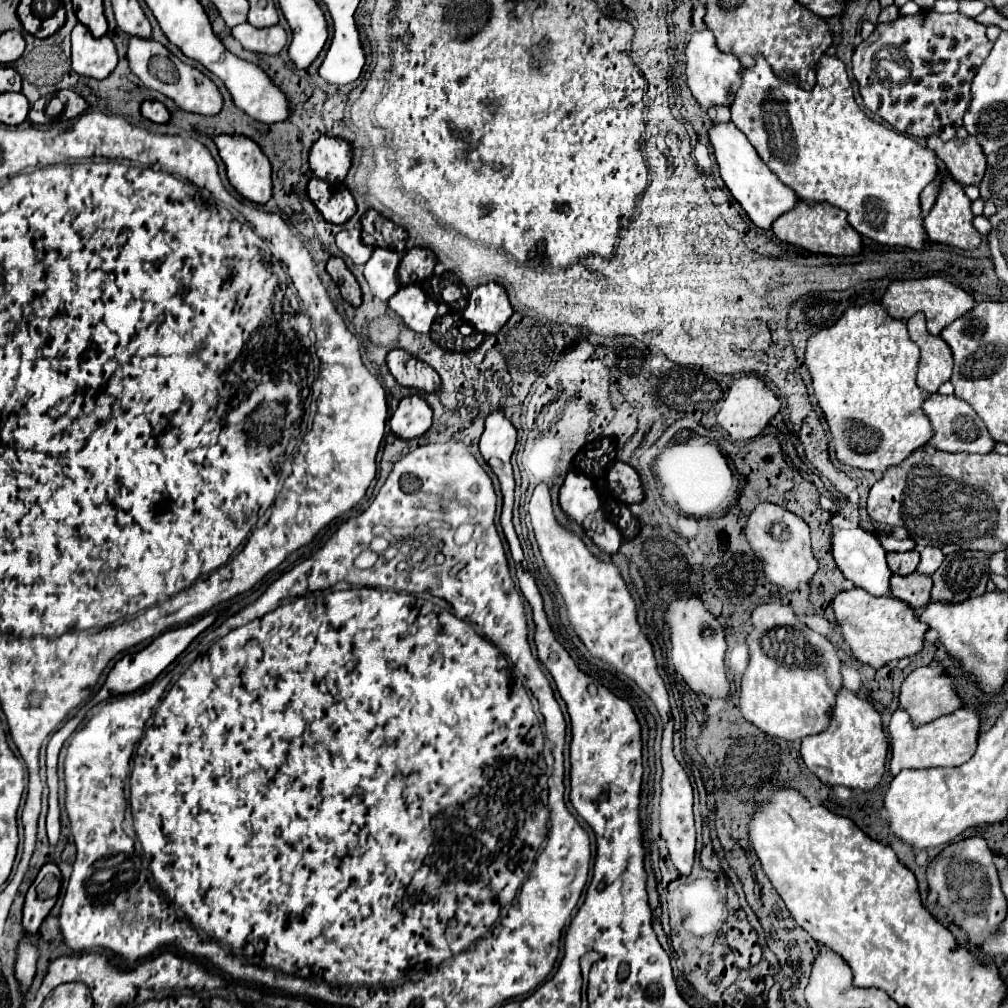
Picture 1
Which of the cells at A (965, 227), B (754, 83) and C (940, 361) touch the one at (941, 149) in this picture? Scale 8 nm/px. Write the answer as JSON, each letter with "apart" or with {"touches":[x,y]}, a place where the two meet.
{"A":{"touches":[955,181]},"B":{"touches":[933,151]},"C":"apart"}

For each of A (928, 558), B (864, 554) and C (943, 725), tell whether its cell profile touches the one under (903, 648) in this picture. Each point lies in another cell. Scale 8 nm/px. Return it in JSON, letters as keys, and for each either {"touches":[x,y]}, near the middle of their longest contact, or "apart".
{"A":"apart","B":{"touches":[872,594]},"C":"apart"}

